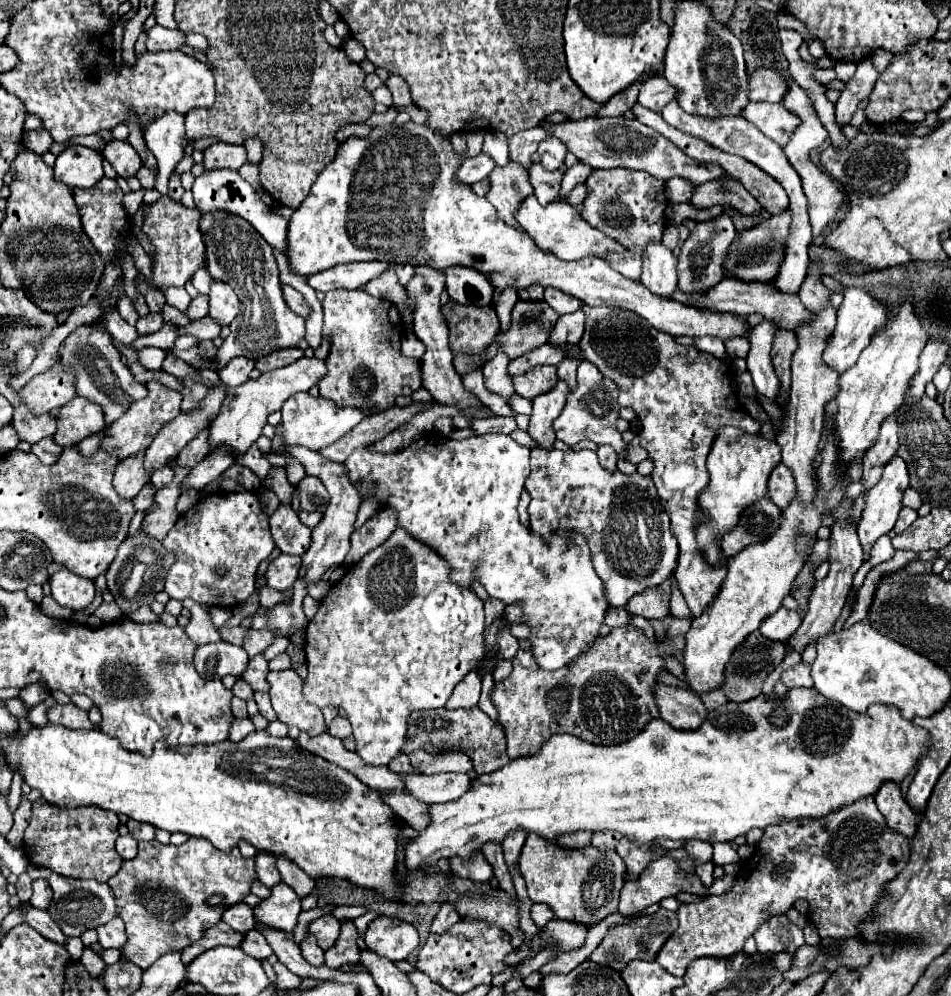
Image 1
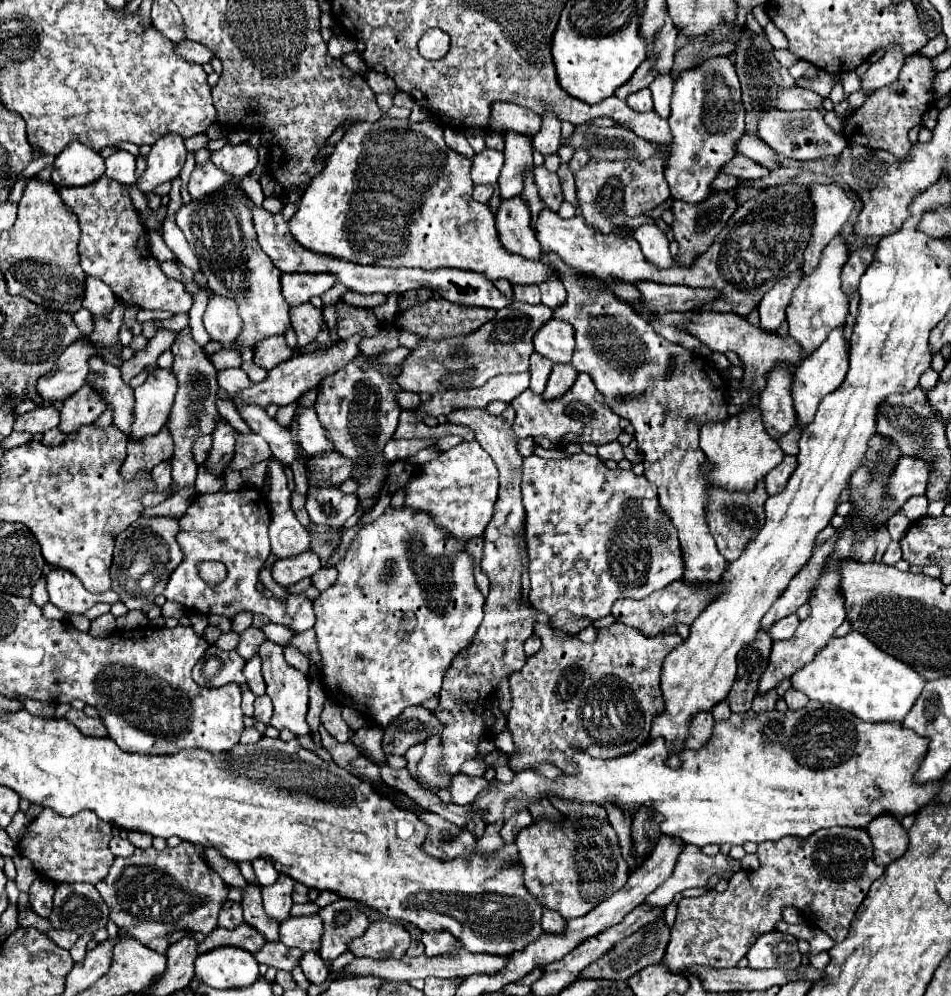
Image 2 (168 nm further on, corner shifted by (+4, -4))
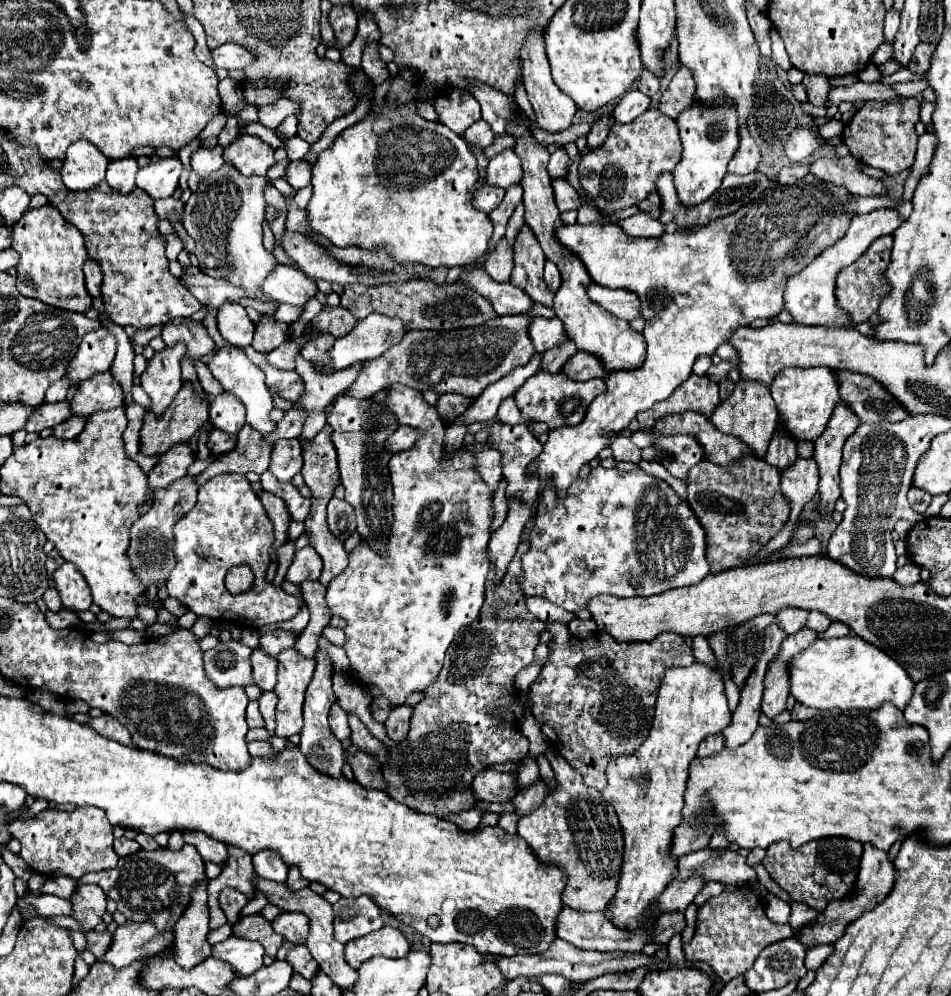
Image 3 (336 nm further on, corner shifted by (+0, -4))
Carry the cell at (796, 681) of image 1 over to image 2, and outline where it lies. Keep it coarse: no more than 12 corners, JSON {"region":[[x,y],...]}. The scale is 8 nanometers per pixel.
{"region":[[789,688],[785,702],[791,710],[807,706],[809,698],[803,692]]}

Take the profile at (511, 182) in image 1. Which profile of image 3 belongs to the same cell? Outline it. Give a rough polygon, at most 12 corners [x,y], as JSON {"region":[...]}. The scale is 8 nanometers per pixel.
{"region":[[527,224],[513,250],[511,284],[551,306],[543,286],[547,260]]}

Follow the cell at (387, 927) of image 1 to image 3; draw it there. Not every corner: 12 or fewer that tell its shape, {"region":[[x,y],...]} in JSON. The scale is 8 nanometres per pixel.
{"region":[[383,926],[345,944],[345,960],[357,968],[373,956],[403,958],[405,934]]}

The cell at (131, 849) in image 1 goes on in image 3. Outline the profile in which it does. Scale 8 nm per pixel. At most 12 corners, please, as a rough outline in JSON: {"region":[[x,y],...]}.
{"region":[[115,838],[115,854],[127,856],[139,850],[129,838]]}

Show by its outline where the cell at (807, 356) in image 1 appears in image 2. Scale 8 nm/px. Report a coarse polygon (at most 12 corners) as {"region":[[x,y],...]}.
{"region":[[837,234],[819,266],[801,276],[787,306],[789,334],[815,352],[845,324],[841,268],[849,242]]}

